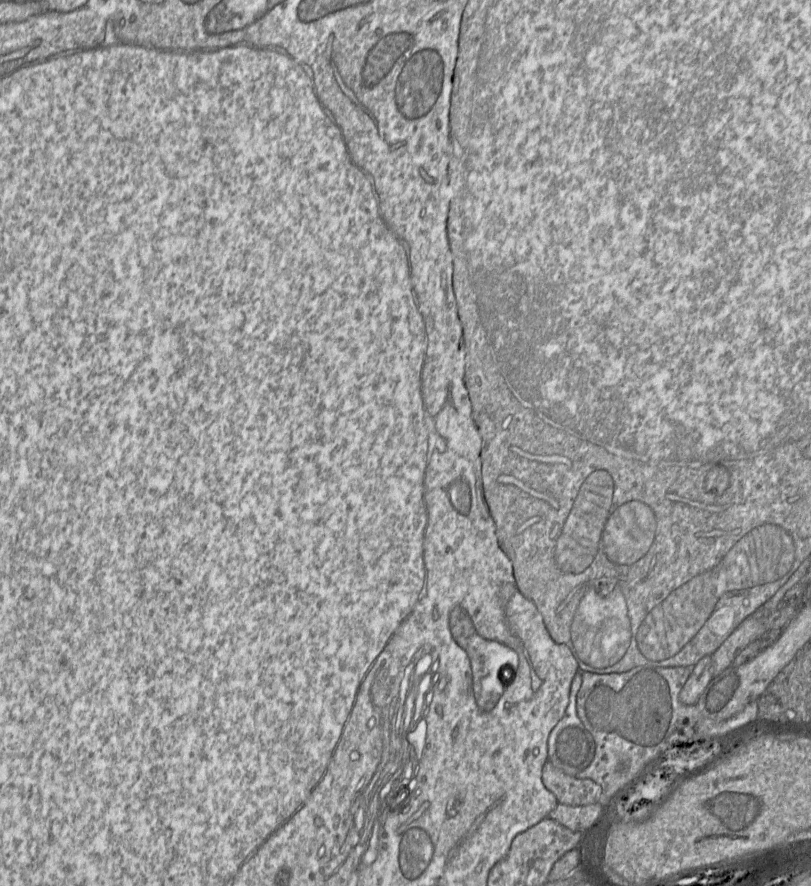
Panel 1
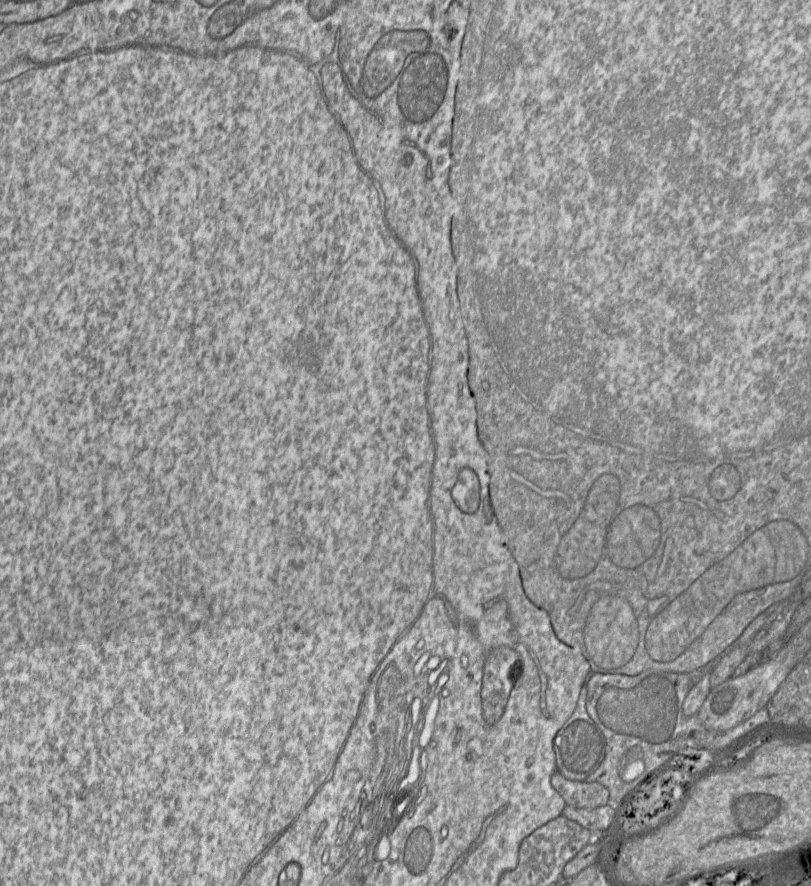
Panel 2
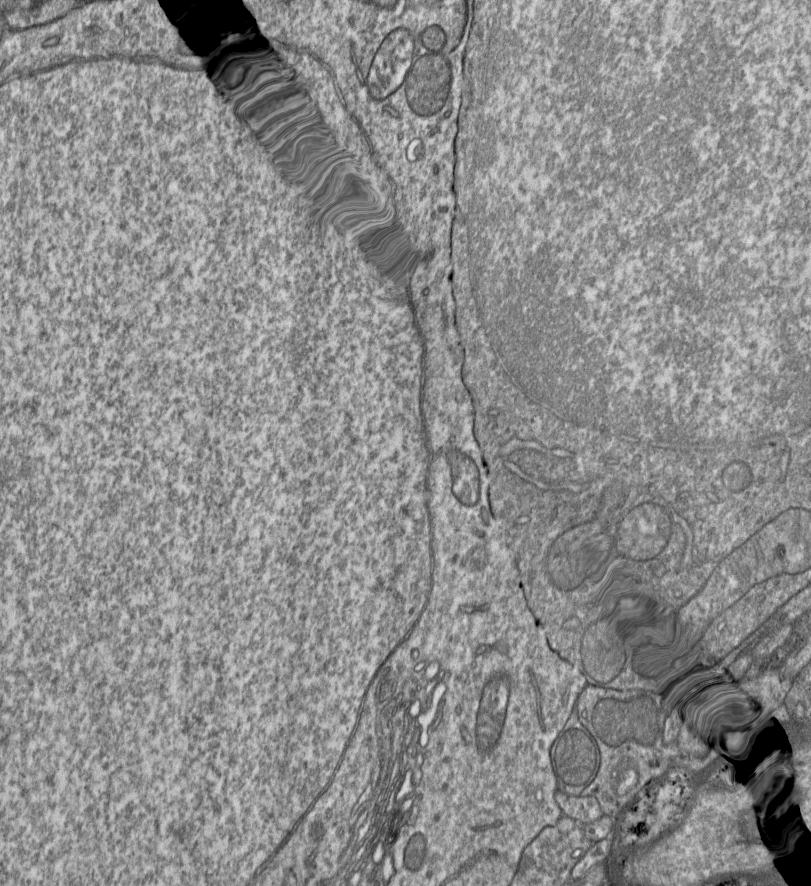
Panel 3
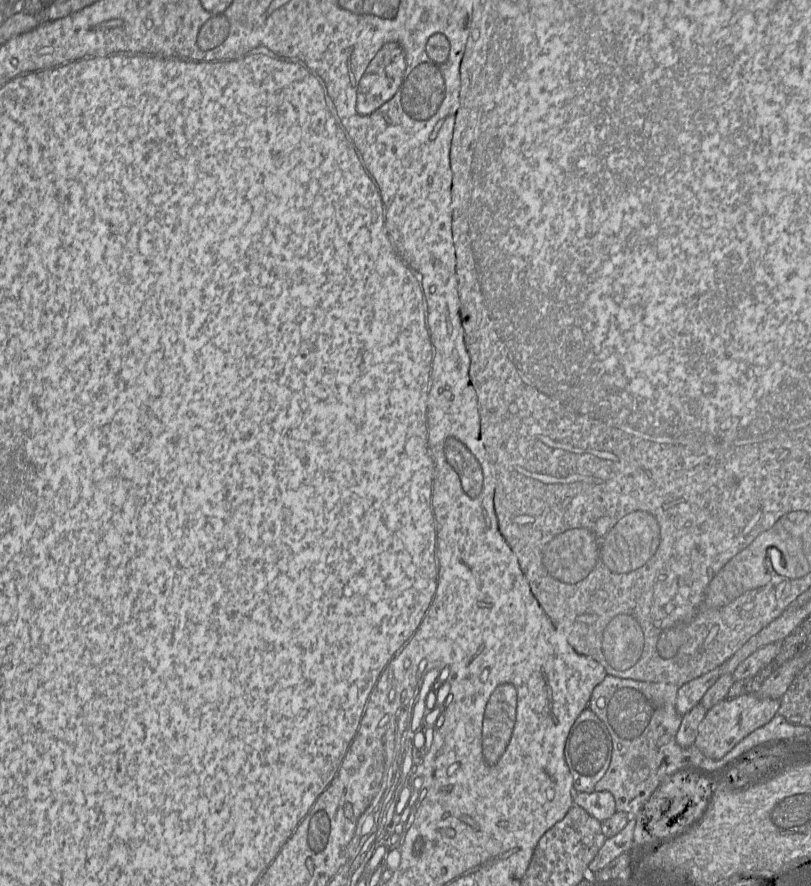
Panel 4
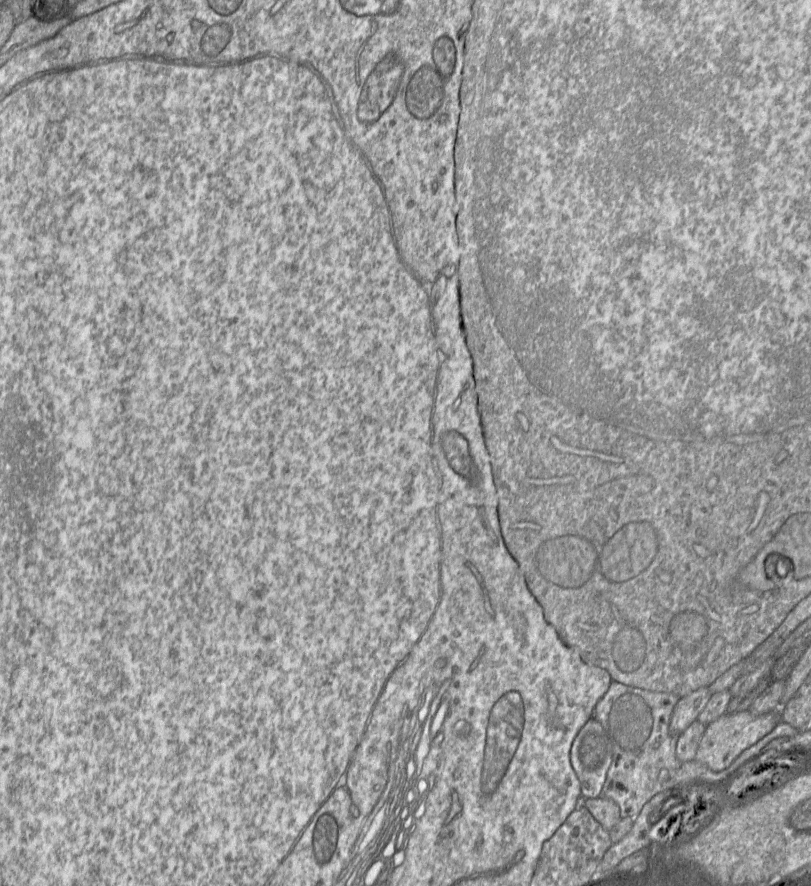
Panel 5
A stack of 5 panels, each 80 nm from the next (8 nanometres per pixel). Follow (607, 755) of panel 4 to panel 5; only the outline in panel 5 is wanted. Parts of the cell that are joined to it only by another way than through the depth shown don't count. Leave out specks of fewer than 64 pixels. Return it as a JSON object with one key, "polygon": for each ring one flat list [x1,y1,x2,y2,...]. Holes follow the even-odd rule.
{"polygon":[[594,717,574,738,570,762,581,784,581,797,600,797,612,762,612,743,604,727]]}

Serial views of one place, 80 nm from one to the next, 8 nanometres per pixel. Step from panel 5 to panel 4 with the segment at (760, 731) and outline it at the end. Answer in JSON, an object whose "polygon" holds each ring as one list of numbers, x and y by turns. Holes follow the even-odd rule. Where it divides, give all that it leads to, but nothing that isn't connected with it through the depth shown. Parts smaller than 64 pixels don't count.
{"polygon":[[745,693,732,699,724,699,707,710,698,727,694,745,708,758,719,760,748,734,767,724,780,706,779,699,759,697,755,693]]}

